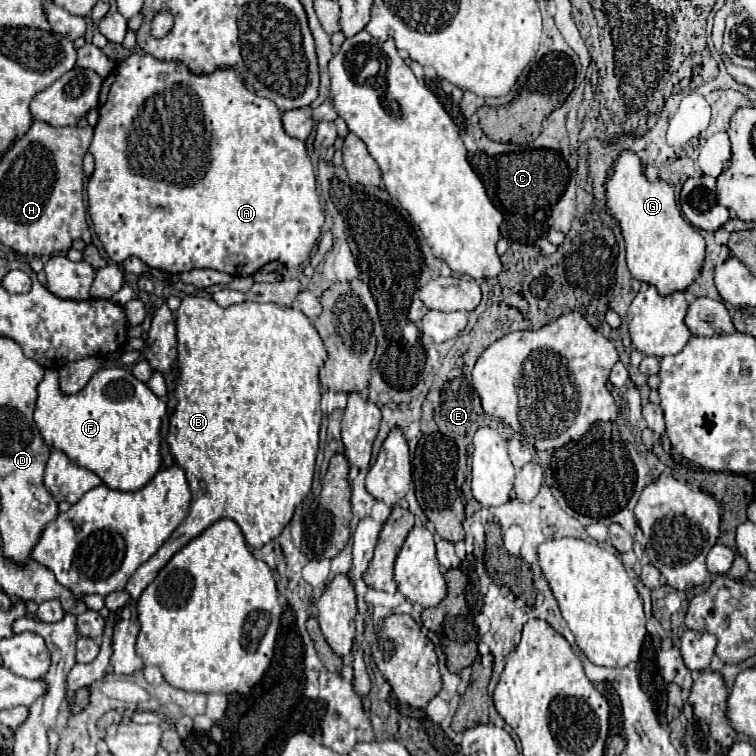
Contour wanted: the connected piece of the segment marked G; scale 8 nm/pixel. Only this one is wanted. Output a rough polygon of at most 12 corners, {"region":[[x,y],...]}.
{"region":[[634,152],[606,182],[630,274],[684,292],[704,238]]}

